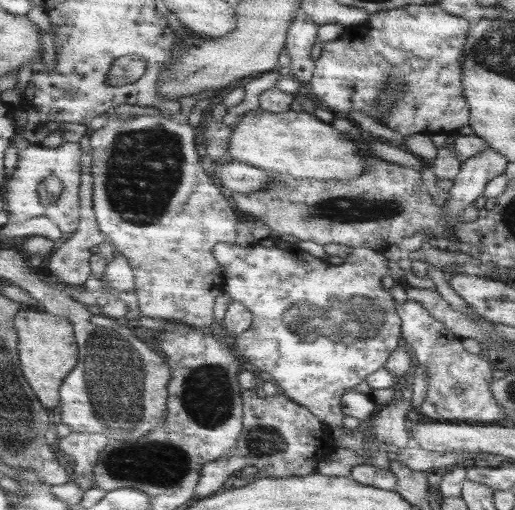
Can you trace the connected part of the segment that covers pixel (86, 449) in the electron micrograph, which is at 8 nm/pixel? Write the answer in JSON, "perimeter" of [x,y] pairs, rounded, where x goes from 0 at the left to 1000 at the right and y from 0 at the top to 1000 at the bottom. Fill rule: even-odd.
{"perimeter":[[[144,845],[132,857],[117,861],[117,888],[124,900],[140,896],[144,900],[144,924],[151,931],[175,935],[183,955],[186,955],[186,931],[183,920],[190,912],[190,900],[198,884],[214,873],[214,857],[198,849],[163,849],[163,845]]]}

